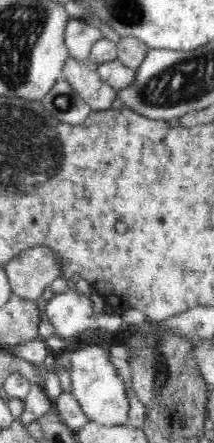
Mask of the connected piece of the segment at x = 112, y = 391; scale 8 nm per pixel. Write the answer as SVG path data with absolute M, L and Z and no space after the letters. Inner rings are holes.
M110 342L83 345L83 348L81 346L70 350L67 359L71 362L69 374L72 394L78 400L82 411L90 421L114 427L125 425L130 412L127 386L117 373L109 347Z

